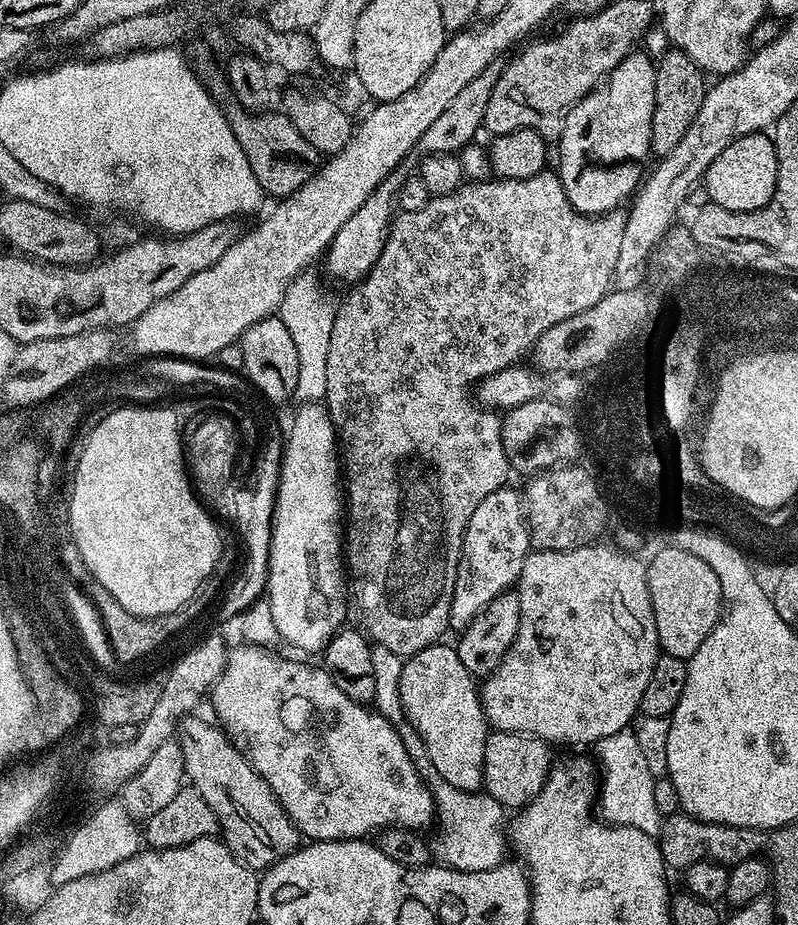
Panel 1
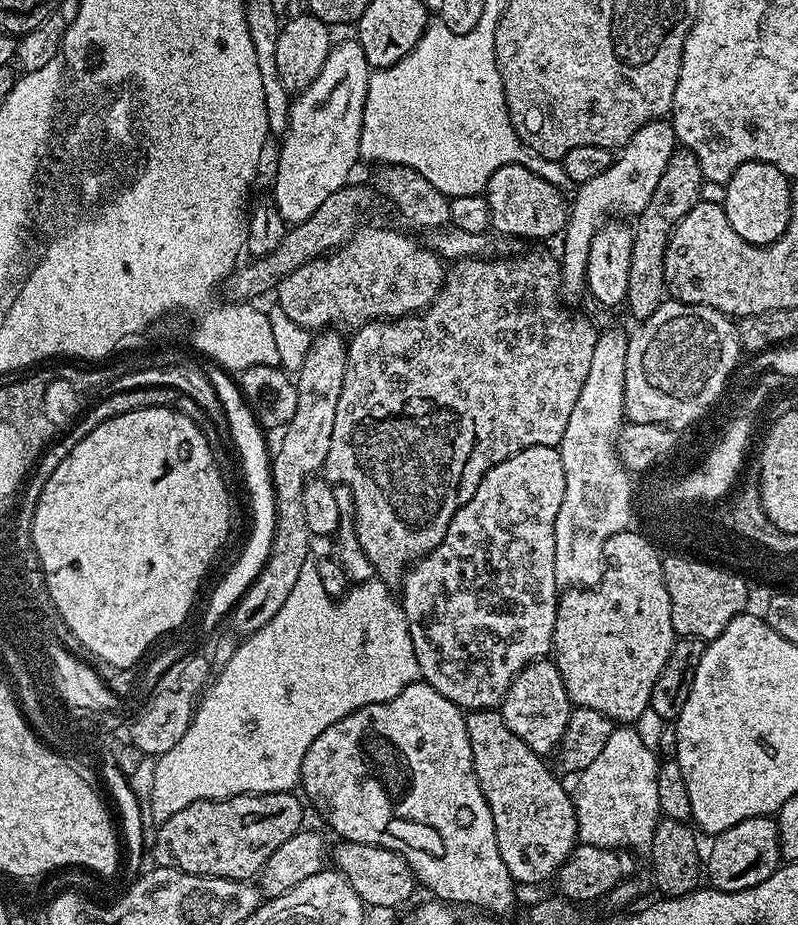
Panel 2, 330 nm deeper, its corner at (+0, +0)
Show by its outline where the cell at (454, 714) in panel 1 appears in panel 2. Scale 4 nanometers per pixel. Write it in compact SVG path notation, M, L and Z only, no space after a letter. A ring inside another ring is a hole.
M472 710L464 717L466 734L470 738L472 765L478 778L478 786L490 806L490 814L494 818L494 834L498 838L498 854L502 854L502 862L506 862L506 870L510 870L513 881L517 885L540 884L543 880L551 881L556 872L566 862L566 858L576 847L576 807L572 804L572 796L552 777L545 757L538 755L518 734L506 726L506 722L496 710Z

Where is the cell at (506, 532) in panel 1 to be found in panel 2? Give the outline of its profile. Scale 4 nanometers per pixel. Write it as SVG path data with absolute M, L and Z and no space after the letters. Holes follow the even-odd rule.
M530 446L506 458L506 462L495 464L484 475L478 490L474 490L470 502L463 504L454 514L446 530L446 538L442 538L439 546L430 555L419 561L402 581L404 617L410 630L410 642L414 642L414 658L418 658L423 683L434 686L438 694L454 702L462 710L499 709L501 702L504 701L506 690L510 690L510 682L514 682L516 675L533 660L547 657L551 653L558 599L558 585L554 578L554 522L558 518L558 506L562 506L562 498L565 494L566 474L562 466L559 447Z

